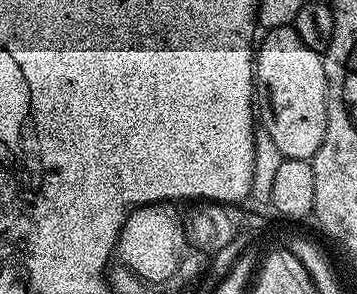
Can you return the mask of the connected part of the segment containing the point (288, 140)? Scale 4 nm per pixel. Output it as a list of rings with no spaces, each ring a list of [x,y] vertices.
[[[291,25],[271,27],[264,32],[265,40],[260,40],[255,51],[255,79],[259,84],[259,95],[265,98],[269,106],[270,119],[263,123],[263,130],[279,148],[279,153],[286,159],[312,160],[313,154],[323,145],[327,133],[327,105],[329,90],[325,76],[325,61],[322,52],[303,45],[303,37]]]

